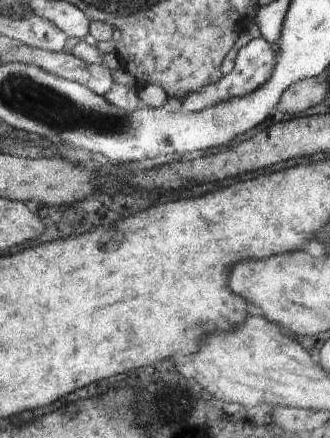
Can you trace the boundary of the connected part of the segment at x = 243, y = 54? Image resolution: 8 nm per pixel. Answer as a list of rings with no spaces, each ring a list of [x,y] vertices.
[[[263,37],[251,39],[236,52],[233,68],[226,75],[222,75],[215,84],[207,85],[185,97],[181,103],[182,110],[185,113],[197,112],[213,106],[216,102],[243,96],[261,86],[270,77],[275,62],[275,52],[271,50],[270,44],[263,40]]]

